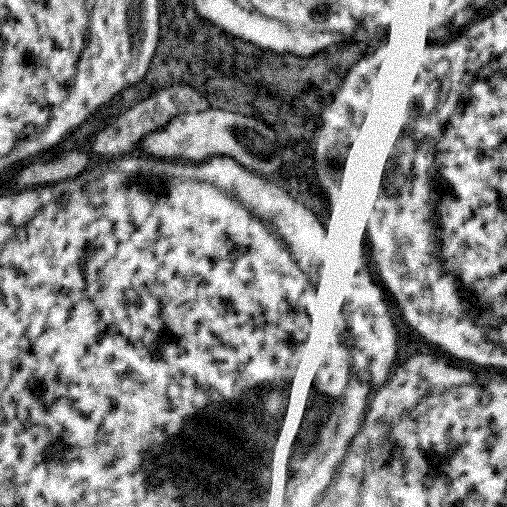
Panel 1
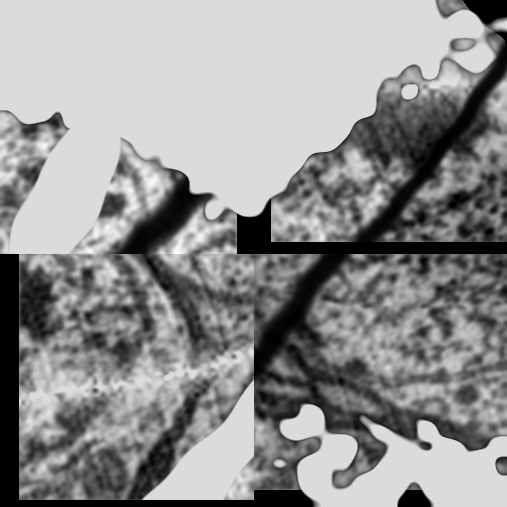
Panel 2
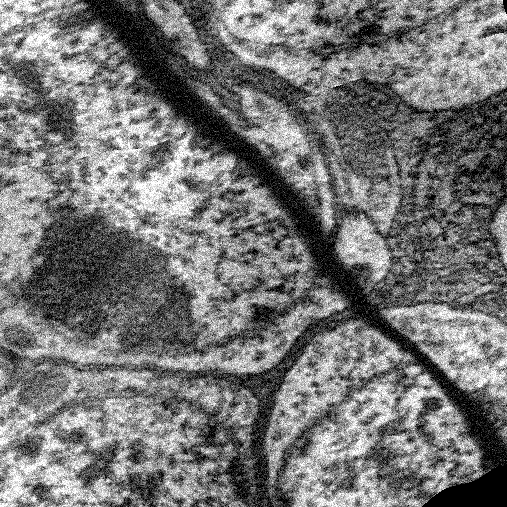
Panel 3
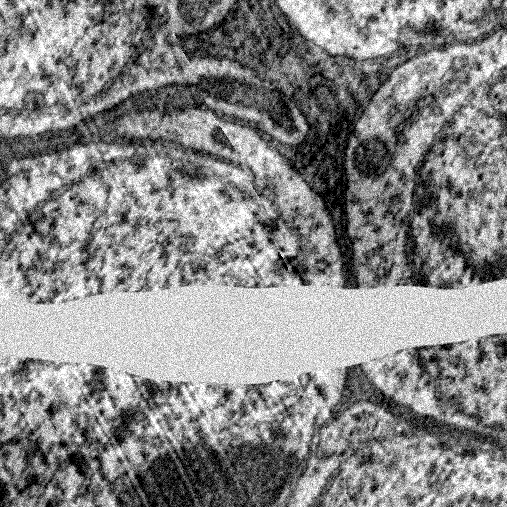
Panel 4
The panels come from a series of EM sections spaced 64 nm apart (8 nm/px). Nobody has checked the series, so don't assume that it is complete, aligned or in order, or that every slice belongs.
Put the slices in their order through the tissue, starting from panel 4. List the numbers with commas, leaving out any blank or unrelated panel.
4, 2, 1, 3

